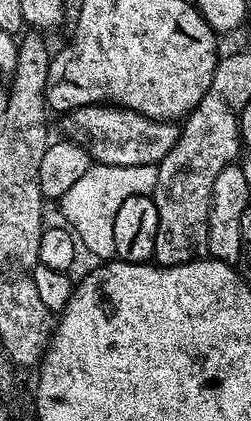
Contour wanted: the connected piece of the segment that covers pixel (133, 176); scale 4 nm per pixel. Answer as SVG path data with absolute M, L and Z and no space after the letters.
M95 164L89 173L89 182L80 182L65 190L63 199L57 208L63 211L66 227L73 233L76 241L87 252L96 256L96 261L110 262L116 259L117 242L113 242L113 222L121 202L134 196L151 196L157 186L158 167L154 164L145 166L109 166Z

